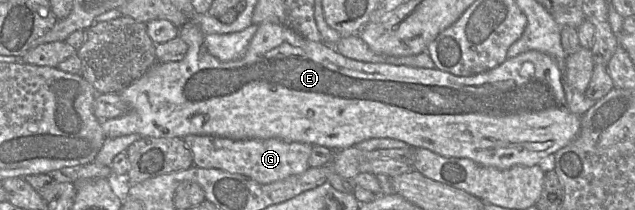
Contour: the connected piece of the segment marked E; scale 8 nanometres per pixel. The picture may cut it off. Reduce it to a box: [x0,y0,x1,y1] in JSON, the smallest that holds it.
[101,21,581,169]

